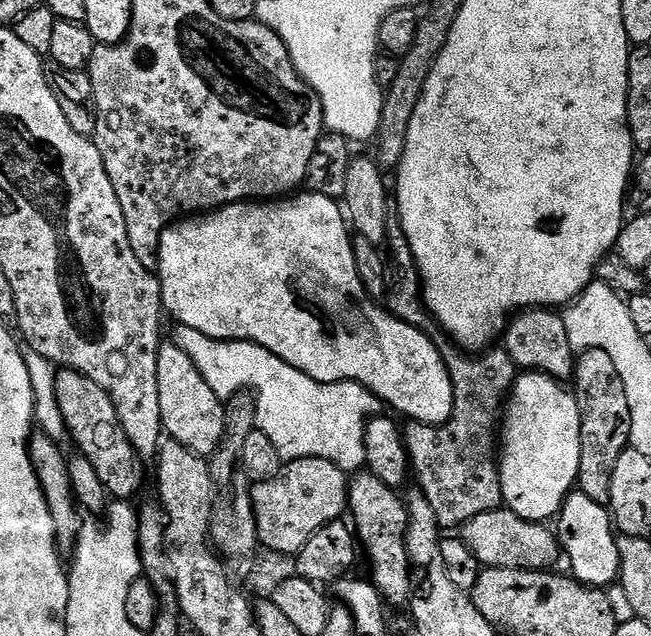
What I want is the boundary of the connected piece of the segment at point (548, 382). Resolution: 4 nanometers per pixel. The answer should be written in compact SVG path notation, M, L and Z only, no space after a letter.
M525 371L517 375L502 412L502 427L498 432L498 463L504 504L508 511L523 520L548 522L559 516L560 507L569 492L577 487L580 478L582 438L578 402L561 381L541 372Z

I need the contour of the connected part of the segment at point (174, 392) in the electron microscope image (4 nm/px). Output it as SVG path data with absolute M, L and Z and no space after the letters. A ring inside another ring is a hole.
M175 342L161 343L158 354L158 402L162 406L162 426L164 427L167 439L178 442L186 446L199 456L210 458L217 450L224 437L224 427L226 418L224 417L225 401L214 390L210 390L210 385L206 383L206 378L194 366L194 362Z

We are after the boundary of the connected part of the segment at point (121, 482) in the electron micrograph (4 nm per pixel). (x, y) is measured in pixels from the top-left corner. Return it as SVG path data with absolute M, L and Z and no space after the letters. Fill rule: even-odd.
M60 368L56 372L58 410L62 410L64 431L76 443L75 451L90 460L109 497L128 502L144 484L145 461L134 450L126 430L118 422L114 402L98 382L90 382L72 368Z

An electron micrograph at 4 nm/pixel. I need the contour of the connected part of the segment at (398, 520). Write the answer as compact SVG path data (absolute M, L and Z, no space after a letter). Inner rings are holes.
M361 470L351 477L348 486L348 512L359 547L368 555L372 567L370 579L389 605L396 606L409 599L412 592L412 569L408 566L404 531L408 525L408 509L401 493L386 486L377 476Z

